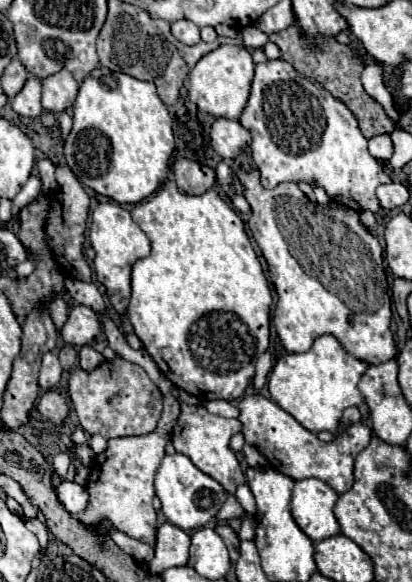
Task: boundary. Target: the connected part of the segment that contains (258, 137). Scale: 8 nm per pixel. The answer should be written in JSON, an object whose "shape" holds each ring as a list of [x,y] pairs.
{"shape":[[[269,60],[265,64],[255,66],[251,96],[239,122],[253,136],[251,152],[253,152],[253,162],[261,172],[263,186],[273,188],[281,182],[317,184],[327,192],[331,200],[335,200],[341,206],[349,206],[351,210],[357,210],[357,212],[379,210],[375,190],[377,186],[391,182],[391,178],[385,174],[383,166],[369,154],[367,138],[359,132],[359,124],[355,116],[343,102],[333,98],[319,82],[313,82],[301,76],[293,66],[289,66],[289,62]]]}

